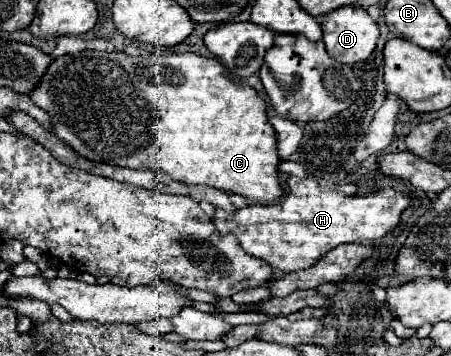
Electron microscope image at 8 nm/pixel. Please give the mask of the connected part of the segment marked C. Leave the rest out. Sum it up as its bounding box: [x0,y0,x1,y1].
[29,50,281,204]

